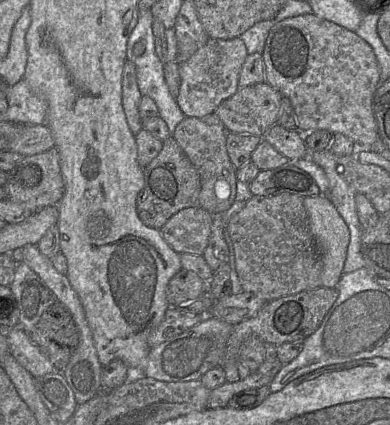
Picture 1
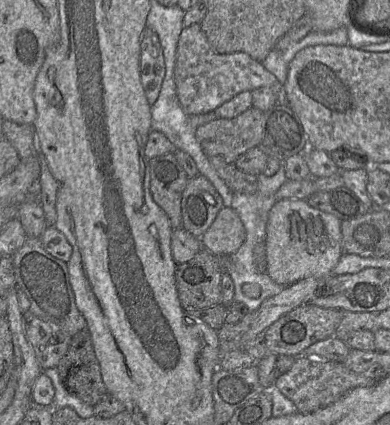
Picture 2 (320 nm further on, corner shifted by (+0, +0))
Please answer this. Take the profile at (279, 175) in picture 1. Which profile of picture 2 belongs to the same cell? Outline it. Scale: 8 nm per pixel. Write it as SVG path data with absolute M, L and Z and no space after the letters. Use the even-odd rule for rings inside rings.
M344 185L330 191L314 192L306 201L310 206L332 214L340 221L359 217L371 209Z

